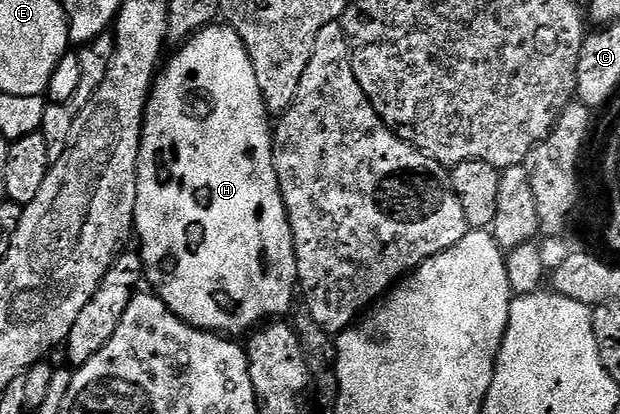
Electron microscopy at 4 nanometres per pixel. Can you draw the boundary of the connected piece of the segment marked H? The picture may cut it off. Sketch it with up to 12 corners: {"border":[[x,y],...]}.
{"border":[[214,22],[167,60],[133,222],[148,287],[230,338],[299,288],[271,113]]}

